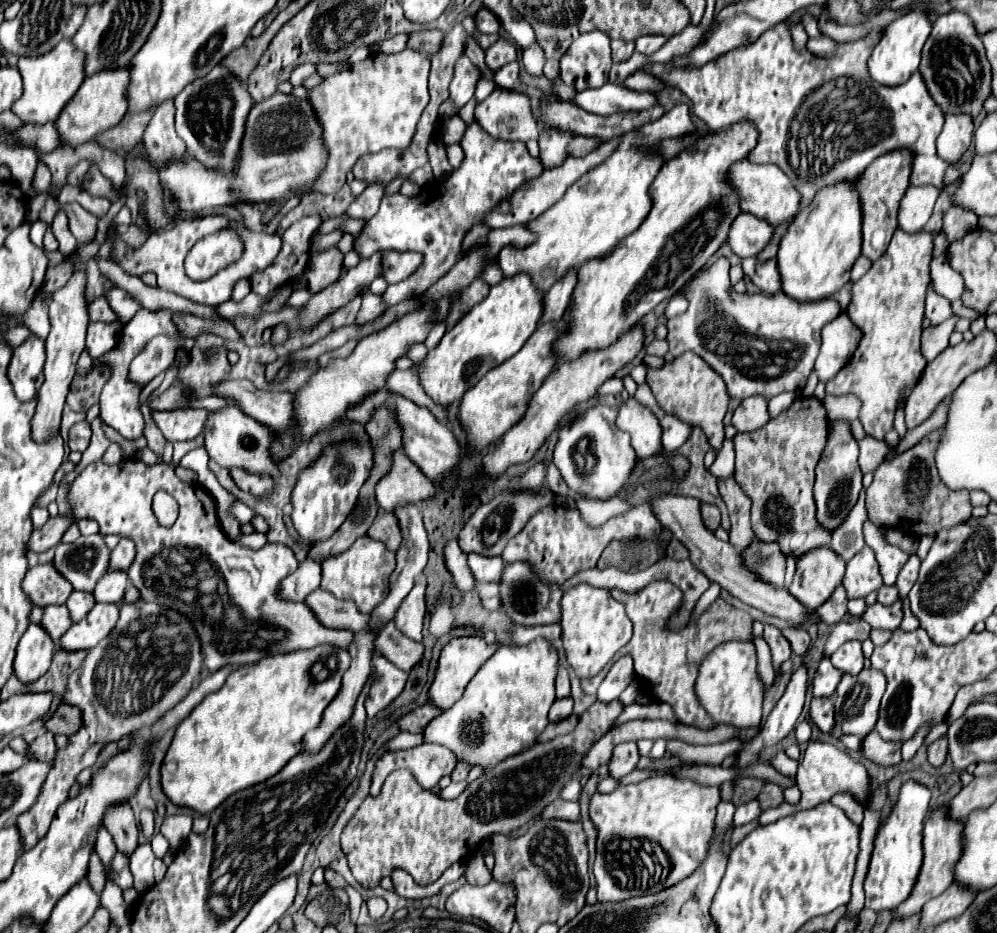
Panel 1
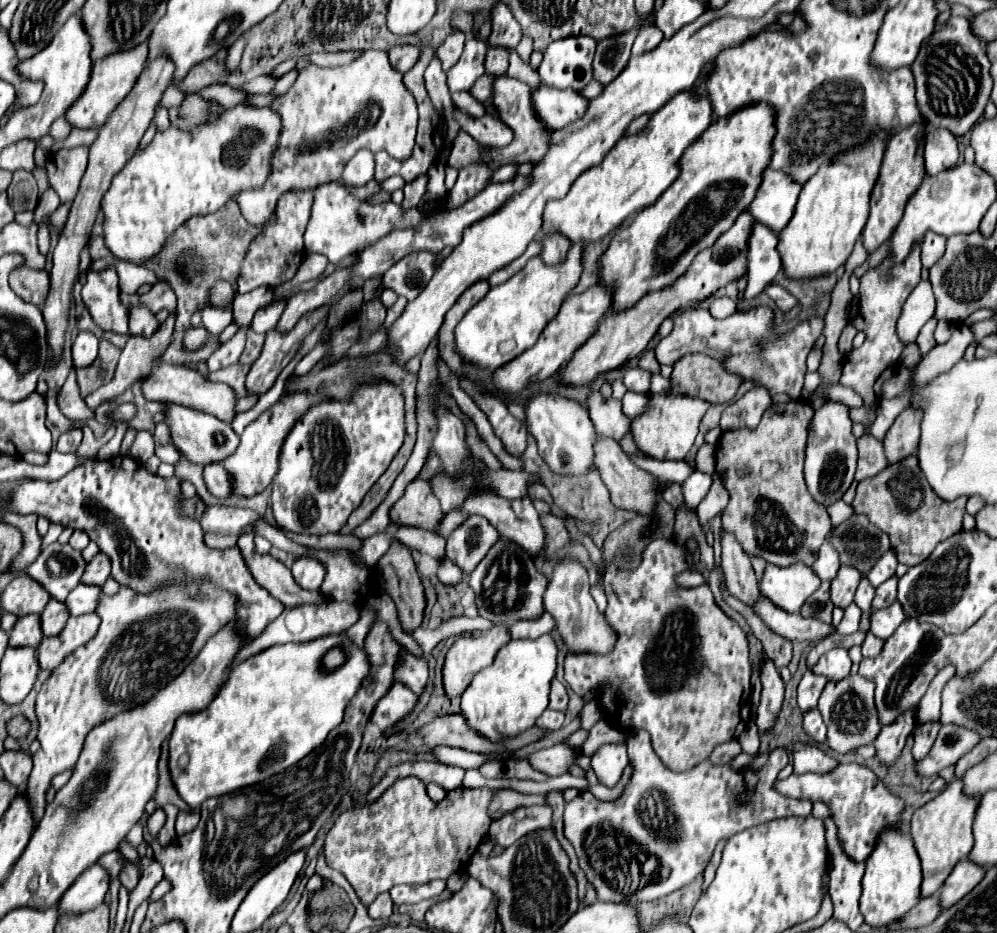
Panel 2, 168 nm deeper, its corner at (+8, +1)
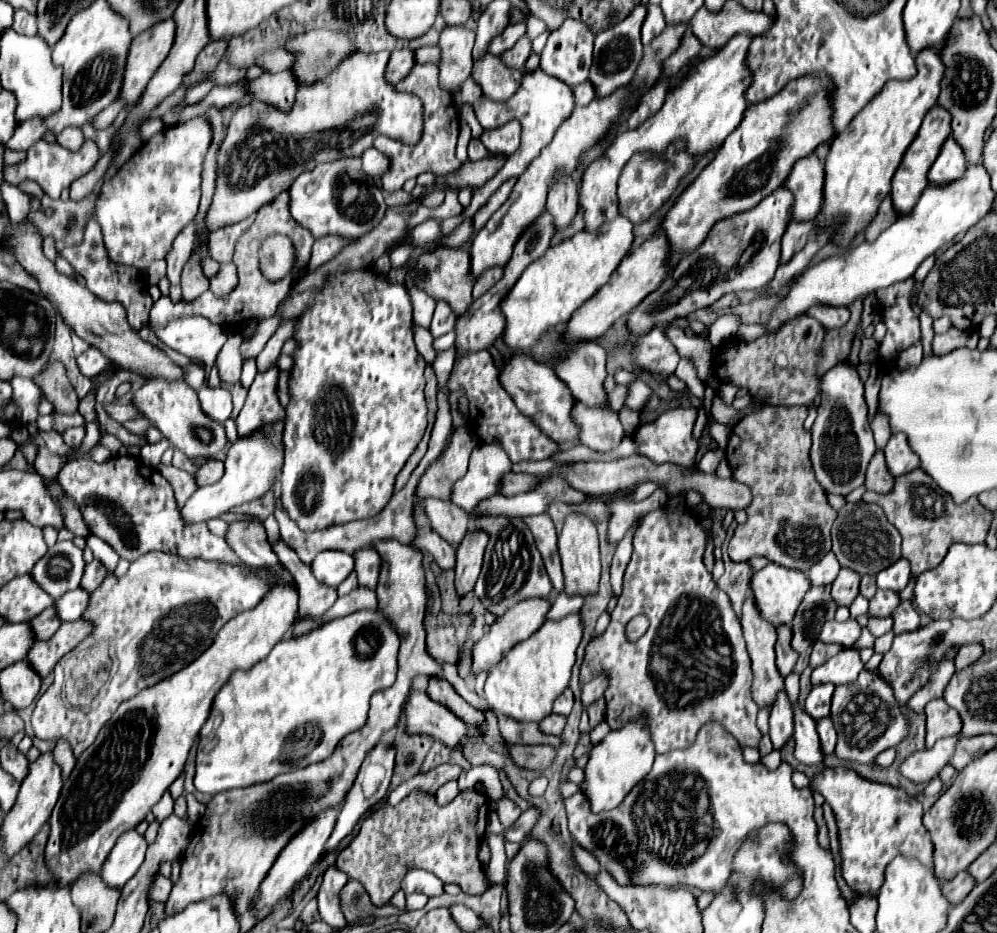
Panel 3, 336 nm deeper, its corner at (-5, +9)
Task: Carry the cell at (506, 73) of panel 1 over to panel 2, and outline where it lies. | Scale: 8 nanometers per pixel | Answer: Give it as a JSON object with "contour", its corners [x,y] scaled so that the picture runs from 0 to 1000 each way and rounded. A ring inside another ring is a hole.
{"contour":[[[485,79],[485,81],[481,81],[481,84],[477,86],[477,90],[471,94],[473,103],[475,103],[477,107],[481,107],[481,109],[489,109],[491,103],[493,103],[493,90],[495,90],[495,86],[497,86],[495,79]]]}

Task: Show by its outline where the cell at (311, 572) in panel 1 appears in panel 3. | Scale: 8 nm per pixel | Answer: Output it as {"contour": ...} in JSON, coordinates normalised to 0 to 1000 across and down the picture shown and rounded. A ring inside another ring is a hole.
{"contour":[[[326,589],[314,600],[312,609],[322,626],[338,630],[354,613],[356,598],[342,589]]]}

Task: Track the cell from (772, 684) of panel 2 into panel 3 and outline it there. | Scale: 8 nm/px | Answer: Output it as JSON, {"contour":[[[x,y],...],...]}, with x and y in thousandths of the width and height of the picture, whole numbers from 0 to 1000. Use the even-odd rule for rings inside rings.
{"contour":[[[787,742],[779,746],[777,757],[773,759],[771,778],[773,778],[771,789],[773,789],[775,802],[783,804],[793,793],[793,787],[795,787],[795,759]]]}

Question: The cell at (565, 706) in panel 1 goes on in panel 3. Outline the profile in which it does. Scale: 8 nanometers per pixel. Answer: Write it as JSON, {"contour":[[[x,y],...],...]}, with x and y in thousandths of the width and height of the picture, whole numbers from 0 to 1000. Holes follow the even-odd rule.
{"contour":[[[551,765],[547,772],[541,774],[541,782],[555,789],[561,789],[565,778],[567,778],[567,767],[557,767],[557,765]]]}

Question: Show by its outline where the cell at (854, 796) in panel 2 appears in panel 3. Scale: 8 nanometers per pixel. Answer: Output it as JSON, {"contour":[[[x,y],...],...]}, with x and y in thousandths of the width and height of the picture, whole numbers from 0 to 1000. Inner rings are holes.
{"contour":[[[850,823],[825,825],[815,836],[813,845],[825,851],[827,860],[836,866],[836,872],[840,872],[844,939],[860,958],[880,960],[888,943],[886,935],[890,926],[902,915],[936,930],[936,902],[930,887],[924,883],[926,864],[920,855],[912,855],[908,847],[866,836]]]}

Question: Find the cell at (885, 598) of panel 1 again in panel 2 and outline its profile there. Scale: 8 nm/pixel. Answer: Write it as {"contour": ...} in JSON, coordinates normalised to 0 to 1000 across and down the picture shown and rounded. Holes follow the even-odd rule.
{"contour":[[[865,620],[863,628],[861,628],[861,632],[859,632],[859,639],[857,639],[857,645],[865,652],[865,656],[873,656],[873,654],[875,654],[877,637],[879,637],[879,630],[877,630],[869,620]]]}

